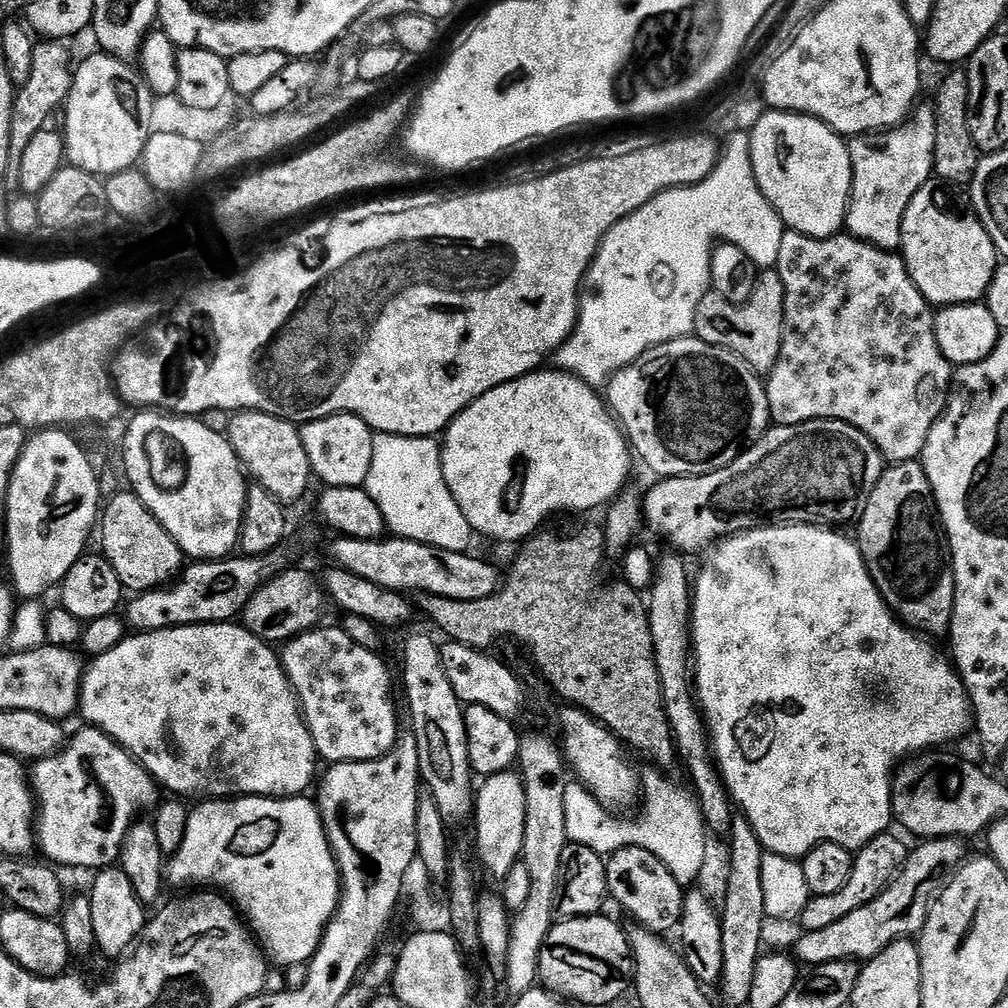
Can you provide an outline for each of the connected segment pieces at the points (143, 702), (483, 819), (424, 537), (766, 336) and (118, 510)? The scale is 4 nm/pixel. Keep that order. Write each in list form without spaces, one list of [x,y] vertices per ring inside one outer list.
[[[229,622],[226,624],[191,624],[190,626],[178,626],[177,628],[163,628],[157,632],[136,632],[135,634],[125,635],[124,641],[118,646],[114,646],[114,650],[106,650],[106,654],[95,657],[91,661],[92,665],[84,668],[84,678],[80,681],[80,703],[78,705],[79,715],[84,715],[83,723],[85,725],[102,730],[115,744],[121,744],[128,753],[137,760],[142,767],[152,775],[153,780],[161,789],[169,788],[169,793],[175,794],[180,798],[189,798],[188,796],[200,796],[196,798],[239,798],[241,796],[267,796],[269,798],[287,798],[289,796],[299,796],[307,793],[307,788],[313,787],[314,781],[317,779],[316,764],[318,765],[318,757],[316,755],[316,747],[310,738],[310,730],[304,725],[304,718],[300,715],[300,705],[296,703],[296,693],[292,691],[292,685],[288,683],[288,676],[284,673],[284,666],[281,657],[278,655],[271,643],[267,640],[259,640],[254,634],[250,634],[250,630],[245,628],[243,623]]]
[[[515,771],[499,772],[487,777],[474,796],[476,848],[490,875],[503,878],[520,860],[522,834],[526,830],[526,794],[524,782]]]
[[[374,435],[374,458],[364,491],[374,498],[387,531],[401,540],[413,540],[438,550],[468,552],[474,533],[442,474],[441,445],[431,436]]]
[[[764,270],[757,275],[754,294],[741,304],[731,304],[722,294],[709,291],[698,302],[694,318],[696,339],[728,348],[742,358],[757,374],[767,374],[778,362],[782,350],[782,326],[784,325],[784,287],[782,278],[774,270]]]
[[[131,490],[118,493],[109,504],[107,501],[98,524],[98,540],[99,536],[104,559],[114,566],[114,574],[118,574],[121,585],[132,594],[164,587],[181,571],[186,560],[172,535]]]

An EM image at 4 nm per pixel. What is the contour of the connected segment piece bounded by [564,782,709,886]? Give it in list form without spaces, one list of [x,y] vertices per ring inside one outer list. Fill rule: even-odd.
[[[569,783],[564,801],[566,802],[566,830],[571,843],[581,844],[601,854],[611,854],[619,848],[645,848],[650,850],[674,874],[681,886],[697,883],[702,858],[705,857],[706,831],[704,817],[700,815],[699,803],[691,795],[679,792],[672,784],[661,788],[647,789],[640,824],[619,824],[595,798],[579,783]]]

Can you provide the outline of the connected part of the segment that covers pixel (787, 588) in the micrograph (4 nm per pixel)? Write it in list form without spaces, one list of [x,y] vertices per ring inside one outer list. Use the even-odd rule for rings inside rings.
[[[777,524],[775,526],[765,526],[763,528],[751,528],[749,532],[738,532],[734,536],[726,536],[723,540],[716,541],[711,545],[708,557],[704,560],[704,565],[700,568],[700,573],[695,573],[694,587],[692,589],[692,622],[690,625],[690,639],[692,642],[691,655],[694,657],[694,696],[698,701],[698,708],[702,713],[707,732],[710,737],[710,747],[714,753],[714,763],[719,771],[720,778],[728,789],[733,805],[737,809],[744,804],[768,804],[768,829],[764,832],[758,827],[757,820],[749,820],[752,812],[743,812],[742,816],[748,820],[756,836],[762,837],[763,843],[768,846],[786,846],[787,855],[793,858],[803,858],[807,852],[819,844],[837,844],[849,850],[859,850],[865,848],[877,834],[885,831],[888,823],[893,823],[892,815],[892,784],[894,773],[897,771],[899,762],[907,761],[909,758],[916,758],[919,752],[924,752],[927,748],[940,748],[943,744],[952,744],[955,740],[963,738],[974,724],[972,706],[968,699],[968,690],[964,687],[964,681],[960,679],[960,673],[956,670],[956,665],[947,655],[944,656],[931,644],[933,641],[927,635],[913,630],[907,624],[901,622],[896,613],[888,607],[882,598],[882,594],[876,589],[876,584],[872,580],[872,575],[868,573],[868,567],[864,565],[864,559],[860,553],[855,539],[847,540],[843,536],[843,531],[833,530],[828,526],[817,526],[815,524]],[[804,792],[814,794],[814,824],[820,824],[820,828],[804,828]]]

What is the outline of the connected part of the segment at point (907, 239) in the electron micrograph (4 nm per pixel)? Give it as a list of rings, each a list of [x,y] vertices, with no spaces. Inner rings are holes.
[[[926,183],[914,194],[902,222],[900,248],[904,265],[914,286],[933,306],[974,304],[983,301],[996,277],[998,253],[990,234],[975,215],[955,216],[936,208],[931,183]]]

